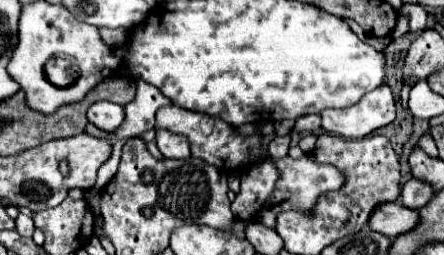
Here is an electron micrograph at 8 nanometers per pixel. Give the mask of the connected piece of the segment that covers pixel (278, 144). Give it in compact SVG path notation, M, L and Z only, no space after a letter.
M275 136L269 144L269 156L273 160L279 160L279 158L285 158L287 152L289 152L289 136Z

